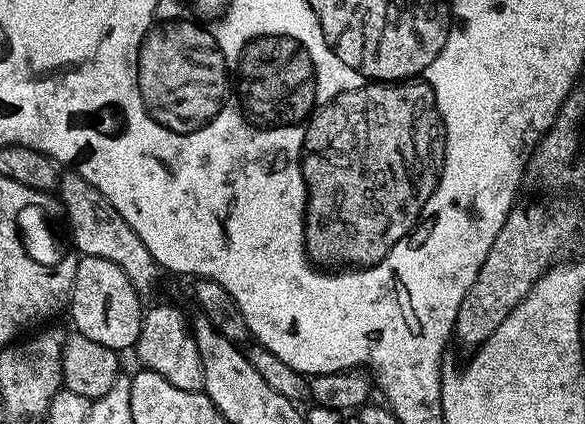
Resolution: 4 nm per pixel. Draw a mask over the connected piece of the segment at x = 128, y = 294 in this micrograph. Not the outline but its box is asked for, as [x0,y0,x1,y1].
[70,256,145,354]

